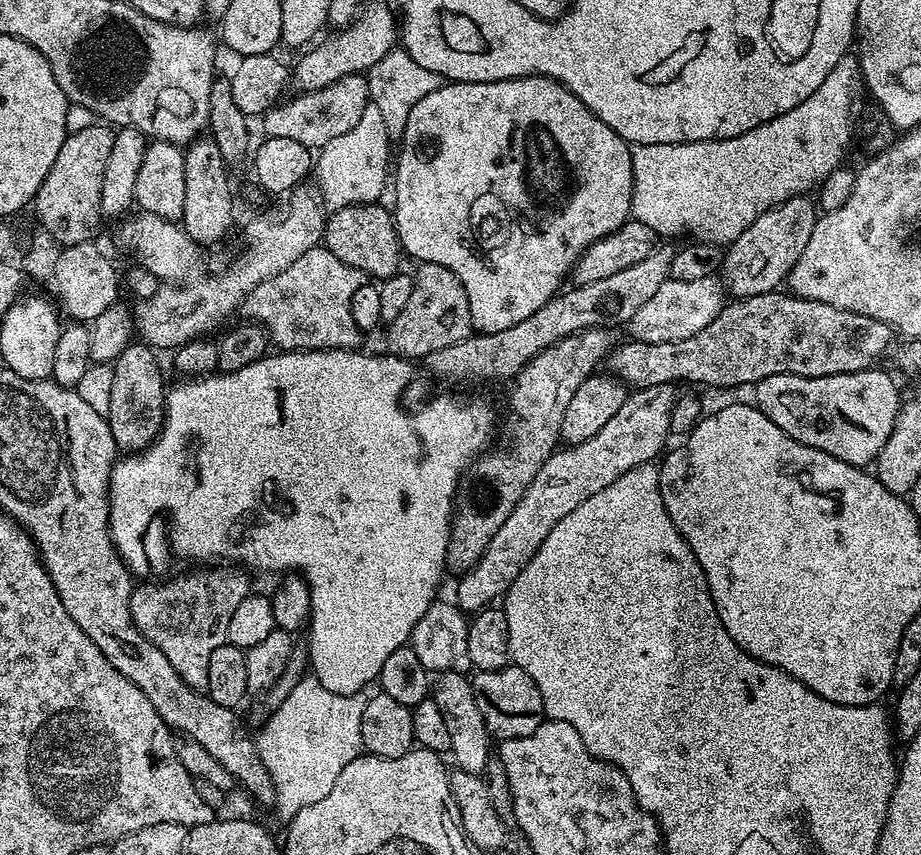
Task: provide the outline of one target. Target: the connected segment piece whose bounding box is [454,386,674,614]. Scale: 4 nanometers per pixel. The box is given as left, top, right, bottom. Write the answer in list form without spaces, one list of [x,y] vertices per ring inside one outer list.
[[[661,386],[655,391],[651,388],[633,391],[628,400],[622,402],[622,410],[618,410],[618,414],[614,414],[614,418],[610,418],[610,422],[606,422],[606,426],[602,426],[602,430],[598,430],[598,434],[594,434],[594,438],[586,438],[586,442],[581,444],[561,447],[553,452],[550,458],[546,458],[542,470],[538,470],[538,474],[534,474],[534,482],[530,482],[530,486],[526,486],[526,494],[522,494],[522,498],[518,498],[518,506],[514,506],[514,510],[510,510],[510,518],[506,518],[506,522],[502,522],[502,526],[498,526],[498,534],[494,534],[490,546],[486,546],[482,558],[473,568],[468,569],[457,579],[460,581],[456,584],[454,603],[461,612],[475,614],[481,608],[495,605],[508,591],[514,578],[518,578],[518,574],[526,566],[526,562],[530,562],[530,558],[534,558],[534,554],[538,550],[538,546],[542,546],[546,534],[550,534],[550,530],[554,530],[554,526],[558,526],[558,522],[562,518],[566,518],[566,514],[570,514],[570,510],[574,510],[574,506],[582,506],[582,502],[586,502],[586,498],[590,498],[590,494],[598,494],[598,490],[606,490],[606,486],[610,486],[610,482],[622,478],[622,474],[626,474],[628,470],[634,470],[639,464],[653,463],[665,451],[664,443],[667,442],[668,436],[670,437],[672,432],[672,406],[674,403],[672,391],[673,389],[668,386]]]

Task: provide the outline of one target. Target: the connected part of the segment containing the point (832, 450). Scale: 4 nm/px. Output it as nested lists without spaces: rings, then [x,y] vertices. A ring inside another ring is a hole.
[[[874,367],[850,374],[830,374],[826,378],[770,374],[770,378],[762,378],[754,386],[754,404],[762,414],[766,414],[766,418],[770,418],[770,422],[774,422],[774,426],[778,426],[778,430],[790,434],[790,438],[806,446],[814,446],[826,454],[834,454],[834,458],[847,464],[868,466],[875,461],[882,446],[886,446],[886,440],[896,425],[902,399],[901,389],[896,389],[895,382],[880,371],[879,367]]]

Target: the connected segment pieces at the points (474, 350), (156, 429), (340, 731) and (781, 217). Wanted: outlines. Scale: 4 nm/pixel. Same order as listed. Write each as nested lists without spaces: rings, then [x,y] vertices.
[[[661,243],[650,254],[646,254],[646,258],[642,258],[642,262],[629,266],[627,270],[618,270],[618,274],[610,274],[610,278],[598,278],[598,282],[576,284],[572,286],[572,289],[569,287],[567,290],[561,291],[550,302],[546,302],[546,306],[542,306],[542,310],[534,310],[534,314],[530,314],[530,318],[522,318],[522,322],[509,326],[506,330],[470,334],[462,342],[454,342],[454,346],[446,346],[446,350],[434,350],[434,354],[424,357],[423,367],[428,367],[436,376],[473,376],[476,380],[505,380],[508,382],[524,369],[526,362],[530,362],[538,354],[542,354],[542,350],[554,346],[562,338],[573,336],[576,332],[587,328],[613,326],[612,324],[618,323],[619,320],[631,321],[632,315],[644,303],[650,302],[650,298],[654,298],[654,294],[658,292],[658,286],[662,286],[662,282],[670,279],[668,271],[674,248],[673,245],[668,244],[671,243]]]
[[[130,342],[112,364],[114,383],[110,389],[110,410],[106,417],[117,449],[124,454],[139,454],[156,439],[164,425],[166,383],[160,360],[149,345]]]
[[[308,674],[303,680],[298,681],[294,686],[294,690],[290,690],[290,694],[286,694],[286,698],[277,708],[271,709],[268,721],[264,724],[264,729],[260,733],[255,733],[256,752],[260,755],[262,766],[266,768],[270,774],[270,778],[274,784],[276,791],[276,803],[274,810],[284,816],[290,818],[294,814],[298,814],[298,810],[302,810],[302,806],[310,806],[313,802],[318,802],[322,798],[326,798],[326,794],[330,794],[330,790],[334,786],[334,781],[338,778],[338,774],[342,774],[342,770],[346,770],[346,766],[350,766],[350,762],[354,762],[354,758],[358,758],[364,752],[364,743],[362,742],[362,710],[364,709],[365,697],[357,694],[355,696],[347,696],[346,694],[334,694],[334,690],[326,690],[326,686],[322,686],[322,682],[318,682],[316,677]]]
[[[811,195],[795,196],[754,218],[738,238],[727,245],[722,265],[722,283],[733,297],[777,291],[802,258],[818,219],[818,204]]]

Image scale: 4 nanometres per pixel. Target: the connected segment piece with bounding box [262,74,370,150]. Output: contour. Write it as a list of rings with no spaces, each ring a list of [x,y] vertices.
[[[367,75],[347,76],[330,86],[322,86],[313,92],[296,94],[293,100],[285,99],[276,107],[264,113],[265,137],[290,138],[294,142],[302,142],[302,146],[319,150],[326,146],[332,138],[341,137],[346,131],[353,129],[361,118],[362,112],[370,103],[368,95]]]

